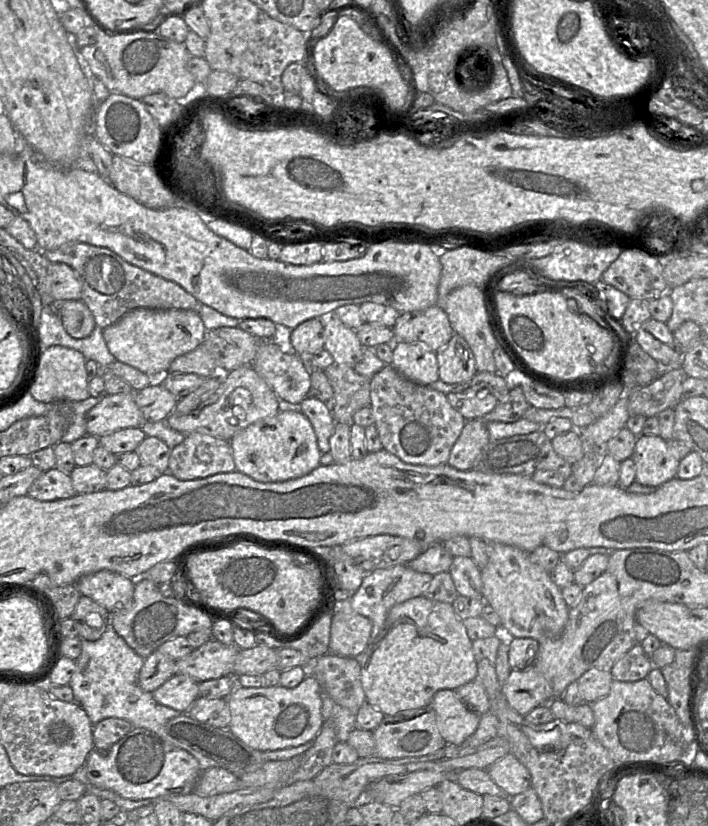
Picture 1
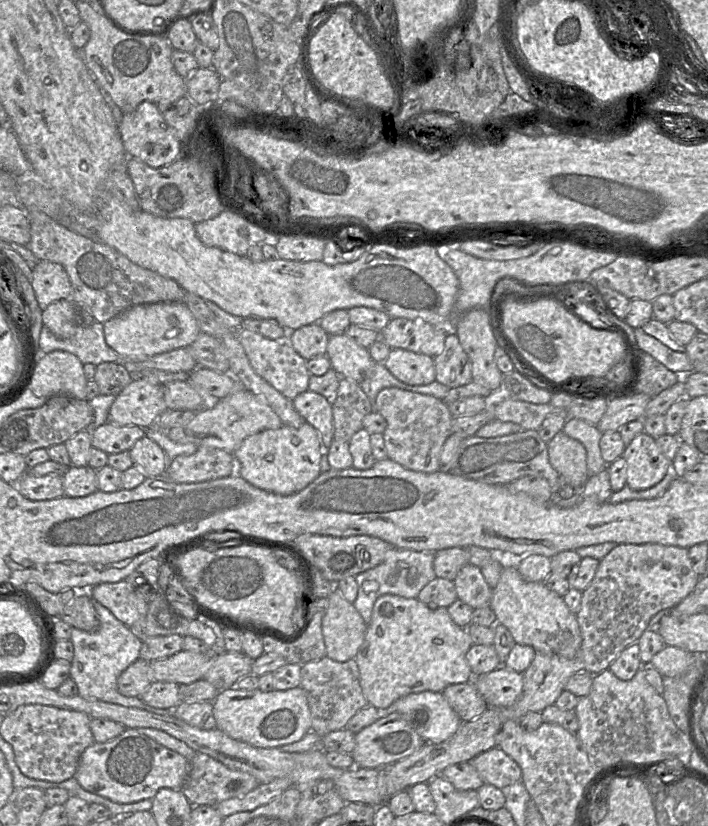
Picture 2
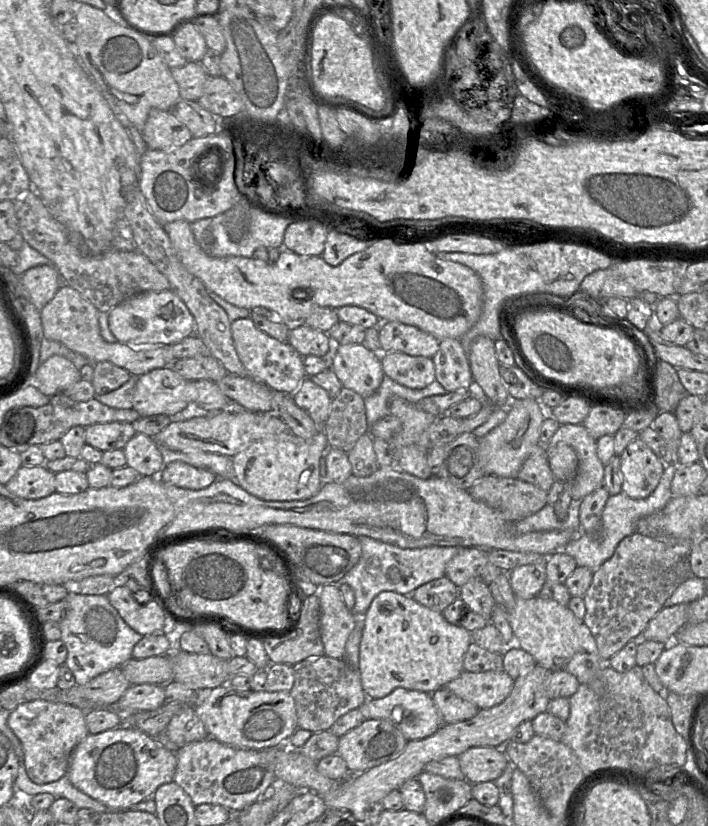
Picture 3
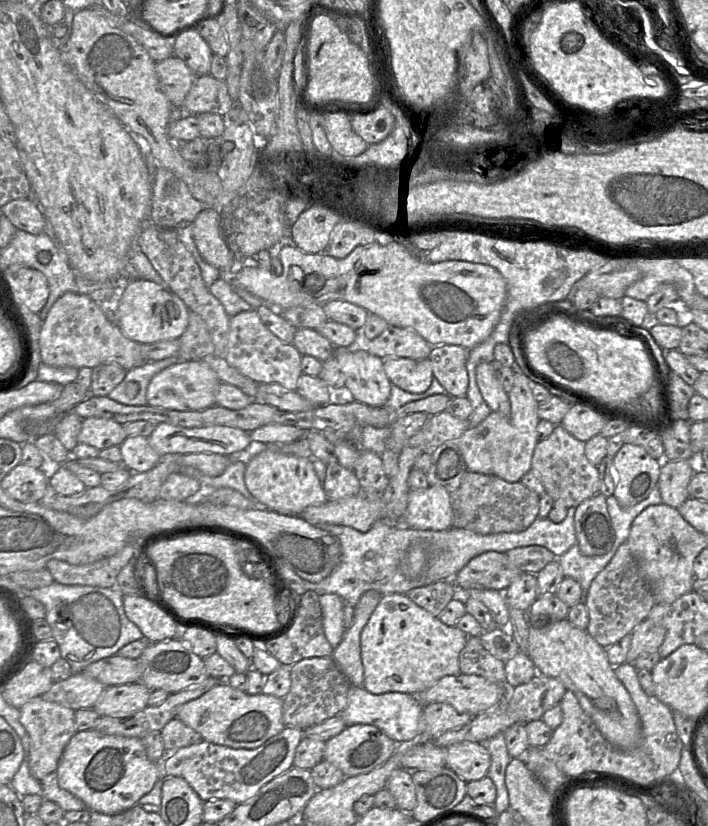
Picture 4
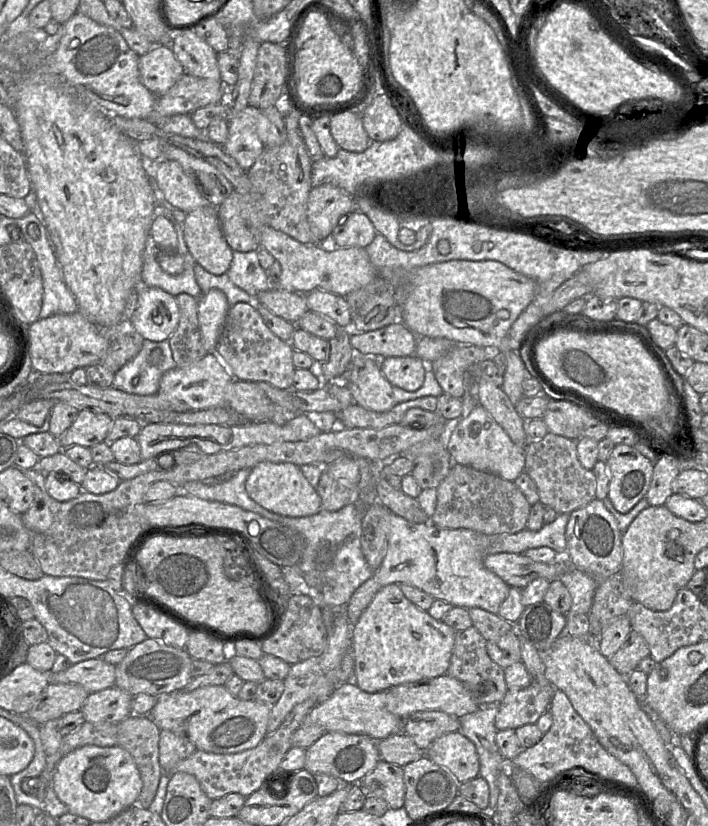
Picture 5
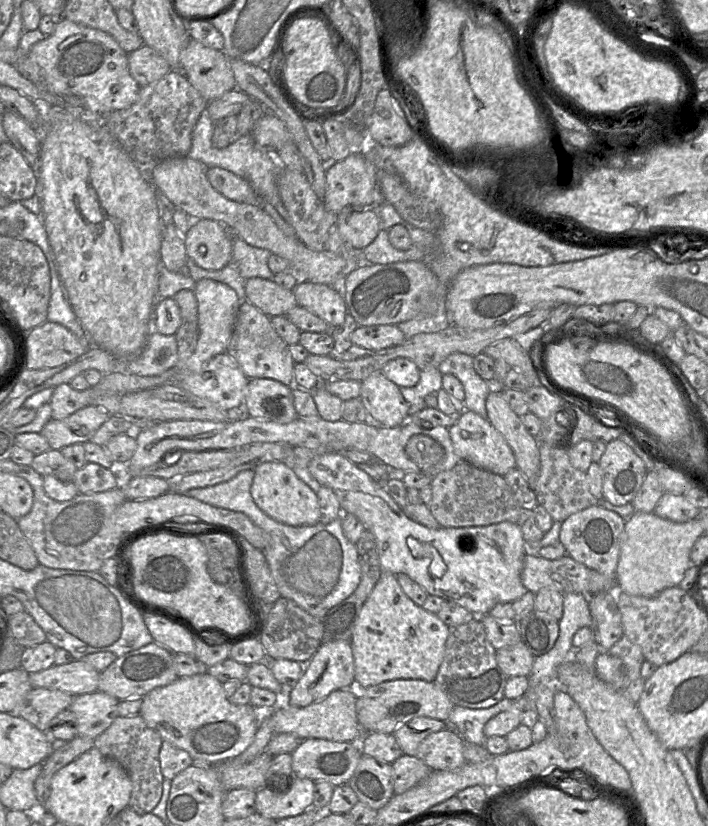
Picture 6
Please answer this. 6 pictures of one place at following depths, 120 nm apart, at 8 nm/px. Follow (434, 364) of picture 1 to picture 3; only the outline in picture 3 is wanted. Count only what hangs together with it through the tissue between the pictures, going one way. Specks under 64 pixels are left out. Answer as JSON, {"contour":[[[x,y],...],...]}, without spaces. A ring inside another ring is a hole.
{"contour":[[[402,352],[380,356],[384,375],[402,386],[423,389],[435,380],[435,366],[430,357],[410,356]]]}

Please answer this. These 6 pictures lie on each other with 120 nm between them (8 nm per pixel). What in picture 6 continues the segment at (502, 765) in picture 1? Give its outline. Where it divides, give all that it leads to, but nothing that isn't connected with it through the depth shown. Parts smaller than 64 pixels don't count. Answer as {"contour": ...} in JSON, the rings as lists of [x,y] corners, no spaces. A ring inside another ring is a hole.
{"contour":[[[452,727],[428,735],[418,746],[416,757],[432,771],[453,770],[466,760],[464,739]]]}

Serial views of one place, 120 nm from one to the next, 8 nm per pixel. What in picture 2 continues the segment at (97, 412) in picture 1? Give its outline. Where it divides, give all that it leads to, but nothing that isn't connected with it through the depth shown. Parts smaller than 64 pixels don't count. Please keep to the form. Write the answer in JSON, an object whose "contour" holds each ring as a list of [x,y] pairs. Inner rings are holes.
{"contour":[[[134,378],[116,396],[108,413],[108,422],[148,429],[166,410],[163,385],[144,378]]]}

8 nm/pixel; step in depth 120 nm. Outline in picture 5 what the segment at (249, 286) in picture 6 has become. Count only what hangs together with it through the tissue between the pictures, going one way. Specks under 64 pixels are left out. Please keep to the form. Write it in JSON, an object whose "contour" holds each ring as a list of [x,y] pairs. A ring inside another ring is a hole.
{"contour":[[[269,289],[256,296],[256,305],[264,306],[276,316],[296,324],[309,311],[305,294]]]}

